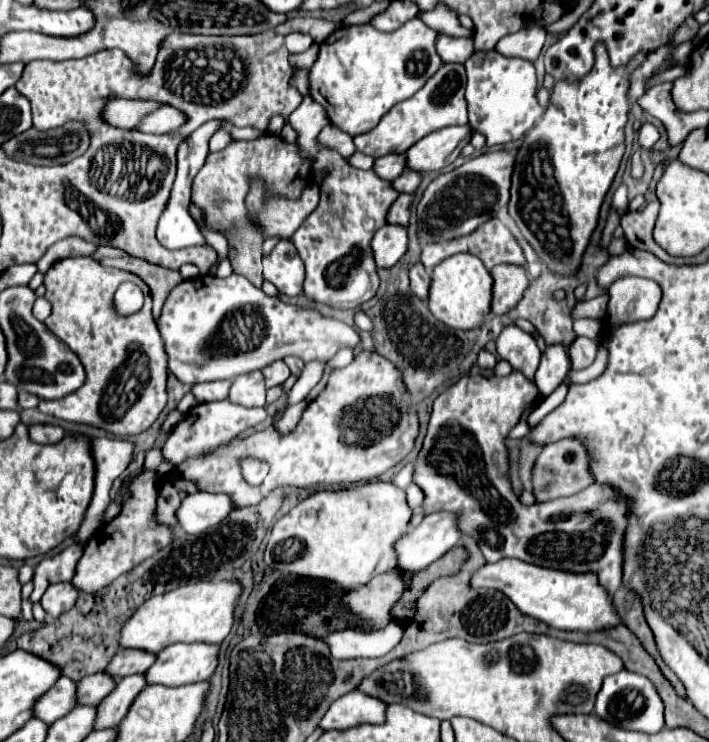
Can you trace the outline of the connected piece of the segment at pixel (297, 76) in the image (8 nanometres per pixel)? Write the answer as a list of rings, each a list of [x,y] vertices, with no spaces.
[[[296,70],[292,76],[292,82],[304,96],[308,94],[308,70]]]

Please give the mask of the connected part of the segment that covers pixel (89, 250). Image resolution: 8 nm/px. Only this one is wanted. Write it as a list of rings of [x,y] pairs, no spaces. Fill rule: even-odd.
[[[68,237],[54,244],[48,248],[44,256],[37,261],[36,268],[38,272],[46,274],[46,270],[56,264],[58,260],[64,260],[64,258],[86,258],[86,256],[92,256],[96,250],[96,246],[92,242],[84,242],[80,240],[80,237]]]

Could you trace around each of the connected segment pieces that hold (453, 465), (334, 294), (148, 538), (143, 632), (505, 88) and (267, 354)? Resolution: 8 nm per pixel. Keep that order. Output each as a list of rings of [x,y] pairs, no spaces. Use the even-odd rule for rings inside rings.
[[[552,344],[542,352],[540,366],[536,370],[536,384],[528,380],[520,370],[512,370],[508,376],[482,376],[482,374],[466,374],[452,386],[448,386],[436,400],[434,410],[428,424],[428,434],[424,438],[422,450],[414,462],[414,478],[412,482],[424,492],[424,514],[432,512],[452,512],[458,518],[458,528],[462,534],[472,536],[486,562],[498,562],[500,558],[518,558],[522,562],[538,564],[542,568],[554,568],[562,572],[586,574],[594,572],[604,590],[612,596],[622,584],[622,538],[626,530],[626,502],[610,490],[610,486],[592,484],[576,496],[558,498],[544,504],[522,506],[516,494],[510,488],[508,474],[508,458],[504,440],[508,432],[520,422],[526,408],[534,408],[540,402],[540,394],[548,396],[554,392],[572,368],[568,348],[564,344]]]
[[[306,96],[302,104],[288,116],[288,122],[298,134],[298,154],[310,162],[312,172],[316,174],[324,168],[330,168],[330,174],[326,174],[320,184],[320,206],[292,236],[292,242],[306,266],[304,294],[310,300],[330,304],[332,308],[356,310],[378,290],[380,278],[376,274],[370,238],[380,226],[384,226],[386,210],[398,198],[398,192],[390,186],[390,182],[378,178],[372,170],[352,168],[338,154],[338,150],[318,142],[320,130],[328,124],[328,116],[322,106],[312,102],[310,96]]]
[[[142,470],[136,474],[128,490],[132,490],[130,498],[122,502],[122,512],[118,518],[114,518],[110,524],[100,526],[96,534],[86,542],[84,554],[78,560],[76,574],[72,578],[72,584],[82,592],[98,592],[100,588],[108,586],[114,578],[126,574],[134,566],[138,566],[142,560],[156,554],[160,548],[168,546],[174,538],[172,530],[162,530],[154,524],[154,508],[156,508],[156,480],[158,474],[154,470]]]
[[[218,580],[218,582],[196,582],[180,586],[162,596],[146,600],[122,626],[120,630],[120,648],[138,648],[146,652],[160,652],[162,648],[182,642],[206,642],[220,644],[234,624],[234,606],[242,592],[242,586],[236,580]]]
[[[496,50],[474,52],[466,60],[466,102],[470,126],[486,136],[486,146],[500,146],[514,142],[534,126],[544,114],[544,108],[536,100],[536,72],[532,62],[522,58],[506,58]]]
[[[204,274],[192,280],[182,280],[176,284],[156,320],[158,332],[164,340],[164,350],[168,354],[168,370],[182,382],[182,384],[202,384],[214,380],[234,380],[240,374],[262,370],[266,364],[284,358],[284,356],[298,356],[302,362],[326,362],[332,358],[340,348],[354,348],[360,338],[356,330],[336,318],[322,316],[318,310],[302,308],[294,304],[284,304],[280,298],[266,296],[260,288],[250,284],[240,274],[232,274],[228,278],[216,278],[212,274]]]

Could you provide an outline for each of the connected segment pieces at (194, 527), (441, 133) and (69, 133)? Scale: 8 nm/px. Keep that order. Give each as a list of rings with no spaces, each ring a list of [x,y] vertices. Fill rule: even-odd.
[[[196,492],[184,498],[178,508],[178,522],[184,532],[200,534],[206,528],[220,524],[234,508],[234,502],[230,502],[230,496],[226,494]]]
[[[448,126],[428,134],[406,152],[406,168],[414,172],[442,170],[452,164],[470,142],[470,126]]]
[[[64,124],[62,128],[40,132],[36,128],[30,128],[12,140],[8,140],[2,150],[22,162],[30,164],[66,164],[74,160],[76,156],[84,154],[88,150],[90,138],[82,124]]]

